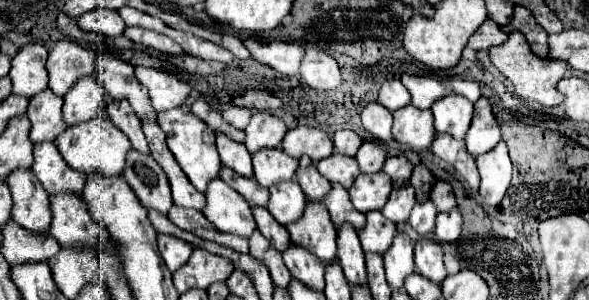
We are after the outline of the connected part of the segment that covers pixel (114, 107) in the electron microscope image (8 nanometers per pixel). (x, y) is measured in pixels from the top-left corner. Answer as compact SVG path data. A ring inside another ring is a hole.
M108 99L108 115L110 115L112 123L130 139L132 149L148 155L148 143L146 143L146 137L142 133L142 125L136 119L130 103Z

